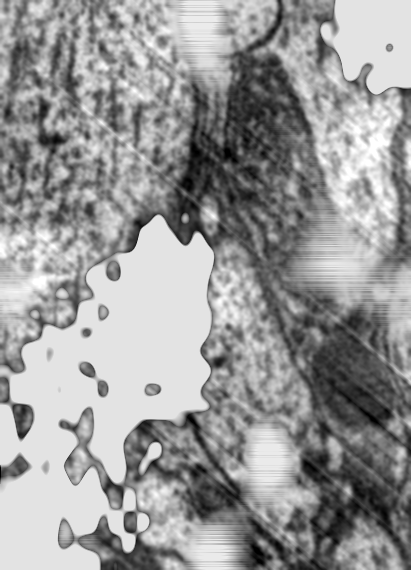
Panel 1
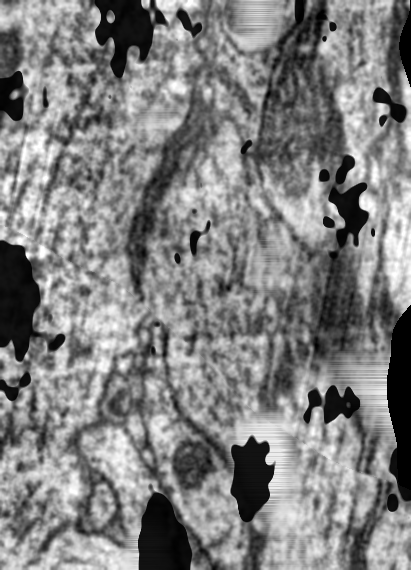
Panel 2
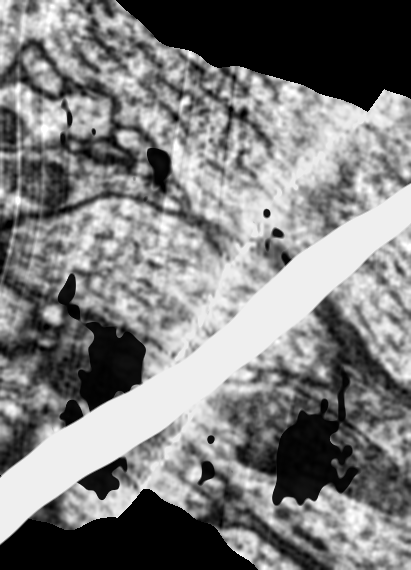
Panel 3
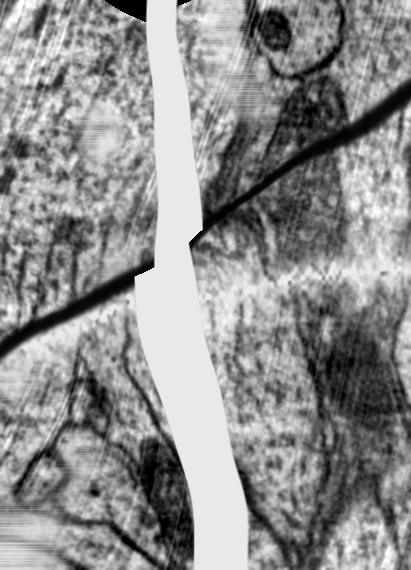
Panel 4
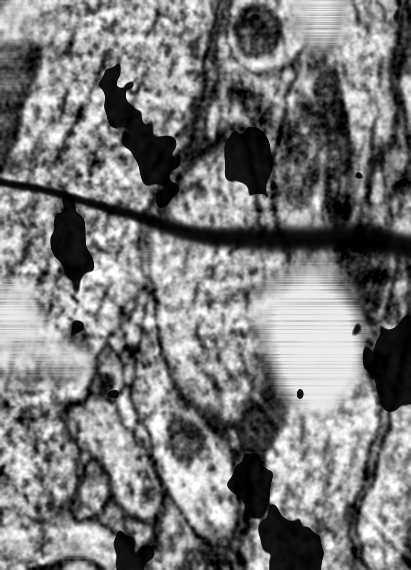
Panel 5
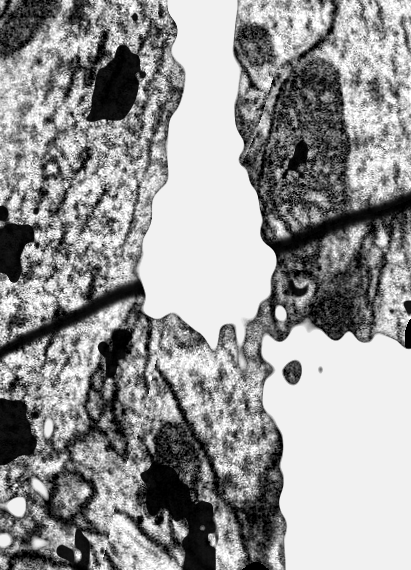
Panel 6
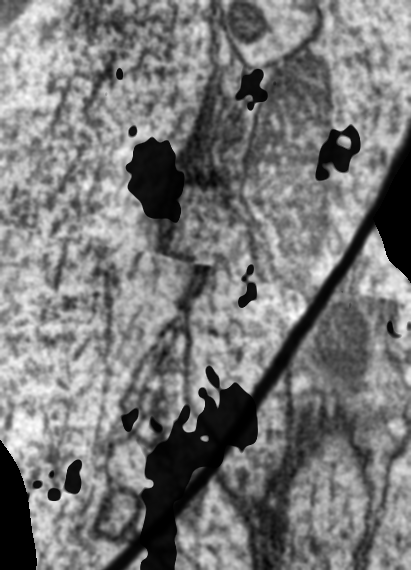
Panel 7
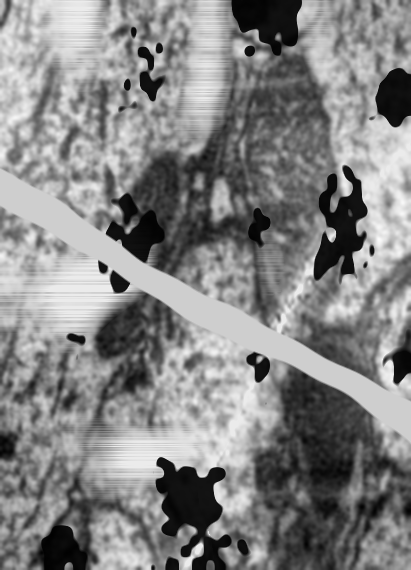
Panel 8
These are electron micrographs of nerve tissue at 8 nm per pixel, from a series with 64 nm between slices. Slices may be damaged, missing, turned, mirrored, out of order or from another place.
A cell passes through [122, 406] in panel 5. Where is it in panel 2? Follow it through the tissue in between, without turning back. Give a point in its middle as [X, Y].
[134, 423]

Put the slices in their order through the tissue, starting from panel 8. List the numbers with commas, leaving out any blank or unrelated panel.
8, 1, 4, 6, 7, 3, 2, 5

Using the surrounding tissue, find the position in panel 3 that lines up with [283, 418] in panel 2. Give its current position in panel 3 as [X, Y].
[23, 299]

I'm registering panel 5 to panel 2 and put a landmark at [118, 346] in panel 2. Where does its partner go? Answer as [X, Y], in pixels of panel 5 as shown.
[110, 326]

